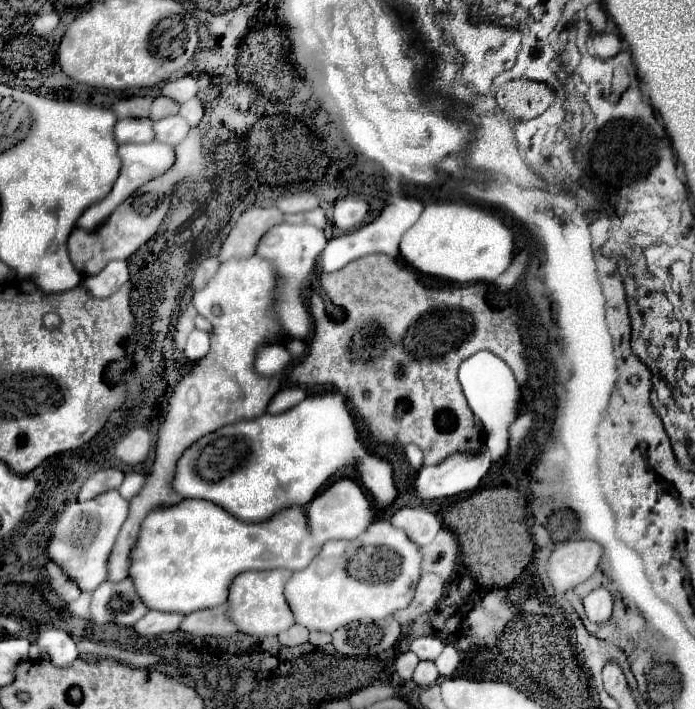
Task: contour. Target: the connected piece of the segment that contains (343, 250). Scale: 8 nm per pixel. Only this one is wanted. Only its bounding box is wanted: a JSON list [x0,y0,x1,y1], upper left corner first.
[321,197,423,273]

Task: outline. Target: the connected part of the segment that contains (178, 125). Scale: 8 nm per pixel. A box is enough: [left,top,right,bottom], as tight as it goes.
[153,115,189,145]

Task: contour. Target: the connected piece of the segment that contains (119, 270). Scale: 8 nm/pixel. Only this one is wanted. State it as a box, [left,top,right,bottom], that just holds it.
[81,261,129,297]

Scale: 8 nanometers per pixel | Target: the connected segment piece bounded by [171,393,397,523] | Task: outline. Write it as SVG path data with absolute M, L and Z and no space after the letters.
M327 393L327 395L307 397L285 413L279 413L279 415L265 413L251 421L225 425L201 437L191 447L187 447L181 459L177 461L177 469L171 485L183 497L209 499L211 503L217 503L219 507L229 511L233 517L241 521L257 523L257 521L271 519L273 515L277 515L287 507L309 503L315 497L315 493L321 489L321 485L331 477L331 473L347 465L355 465L365 489L373 495L373 499L377 499L377 511L385 511L387 507L393 505L397 497L397 487L393 483L391 463L387 463L385 459L373 457L371 453L365 453L361 441L357 439L357 429L345 405L343 395Z

